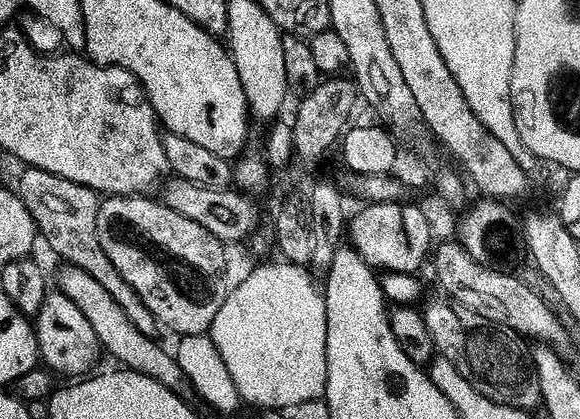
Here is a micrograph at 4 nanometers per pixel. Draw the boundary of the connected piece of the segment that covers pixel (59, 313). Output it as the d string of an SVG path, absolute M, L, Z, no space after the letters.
M59 291L46 292L41 309L35 318L35 332L37 334L37 352L44 368L54 374L62 373L63 376L69 377L65 379L84 378L92 370L89 368L96 363L97 356L102 356L101 344L97 341L91 323L87 323L87 315L83 315L83 311L79 311L79 307L75 307L75 303L71 303L71 299L67 299L67 295L63 295Z

